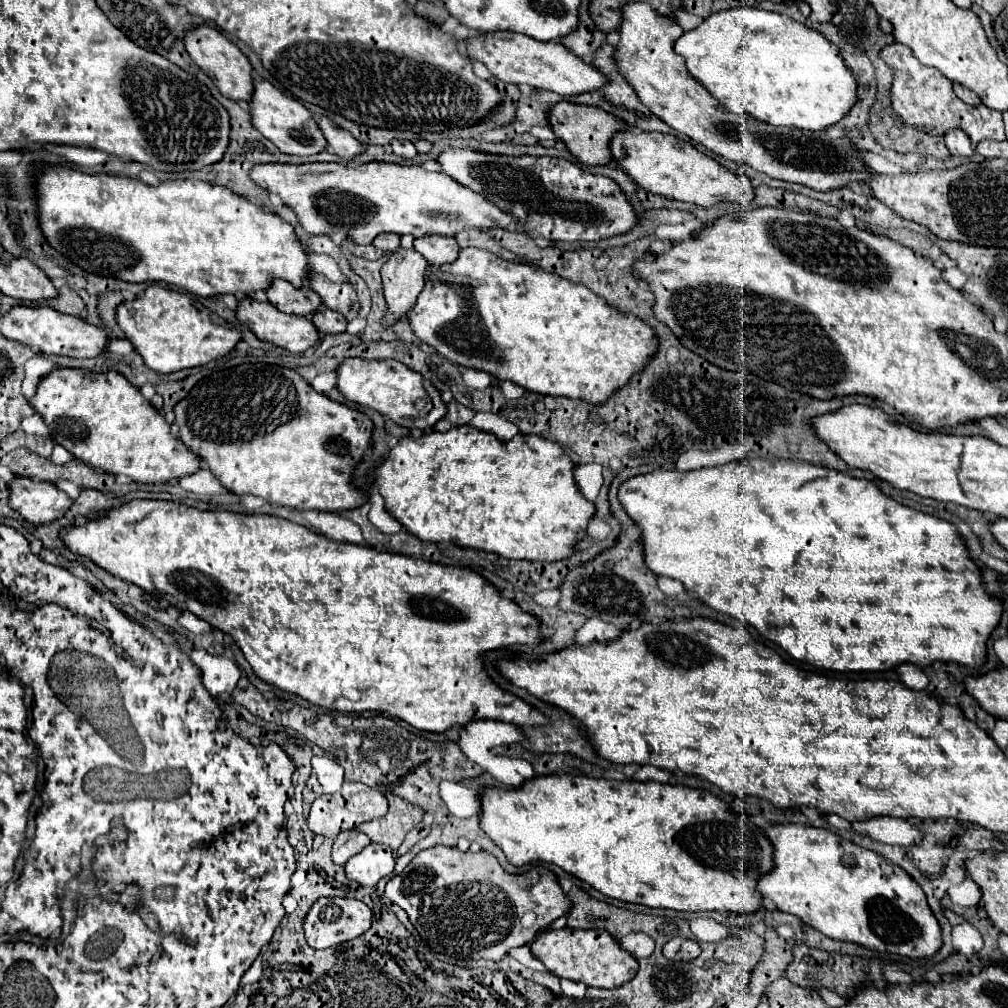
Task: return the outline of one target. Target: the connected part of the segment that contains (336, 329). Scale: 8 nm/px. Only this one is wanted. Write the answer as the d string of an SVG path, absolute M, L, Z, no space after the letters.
M323 309L313 315L313 325L325 335L327 333L343 333L347 327L347 319L343 319L343 315L337 311Z

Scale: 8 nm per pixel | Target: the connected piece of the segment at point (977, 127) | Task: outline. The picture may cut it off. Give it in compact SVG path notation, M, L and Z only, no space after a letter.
M901 43L887 45L881 51L883 61L887 61L895 69L893 89L891 89L891 101L893 109L913 127L931 127L935 133L945 133L953 127L961 127L973 143L979 143L983 139L993 141L1005 141L1005 129L1003 129L1003 115L999 111L993 111L989 107L981 105L967 105L953 93L953 83L935 71L935 67L923 67L919 59L911 53L909 47L903 47Z

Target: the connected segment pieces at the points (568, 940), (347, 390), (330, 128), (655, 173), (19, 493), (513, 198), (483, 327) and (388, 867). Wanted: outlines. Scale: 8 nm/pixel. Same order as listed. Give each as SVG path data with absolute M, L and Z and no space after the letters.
M545 929L531 943L531 951L557 977L581 981L589 987L613 989L631 981L639 969L637 959L627 953L619 941L605 929Z
M345 359L337 369L339 391L361 407L371 407L381 415L393 419L397 425L407 429L431 429L439 419L445 417L447 405L441 401L441 393L425 381L423 375L411 371L395 359L365 361L365 359Z
M321 117L319 127L327 139L327 151L329 153L335 153L343 159L355 159L357 155L361 155L365 151L365 147L359 141L355 141L351 133L337 127L329 117Z
M621 131L611 141L613 159L619 167L641 187L651 193L665 195L671 199L695 203L699 207L713 207L717 203L751 203L755 197L755 189L751 179L745 175L737 175L705 153L697 151L693 145L689 147L681 139L663 133L637 133L637 131Z
M17 477L9 489L9 505L35 527L61 519L73 505L73 499L53 483L33 483L31 479Z
M447 149L439 155L441 171L461 185L485 195L493 205L519 219L525 233L549 237L553 241L601 241L631 231L639 217L621 191L621 187L605 177L593 175L555 157L505 157L471 149Z
M477 247L463 249L455 263L431 265L427 269L425 287L407 319L423 343L435 347L439 355L455 365L491 373L499 381L511 381L533 393L583 399L591 405L607 403L659 351L655 331L637 315L619 313L591 289L551 275L541 267L505 261Z
M369 843L355 859L349 859L345 865L347 877L361 885L377 885L385 875L391 875L395 867L395 857L391 847L383 843Z

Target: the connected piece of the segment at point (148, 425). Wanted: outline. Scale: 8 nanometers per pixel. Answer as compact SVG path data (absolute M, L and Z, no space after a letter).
M53 369L51 375L39 381L37 393L29 399L29 403L45 419L55 443L63 445L79 461L105 473L127 475L137 483L167 483L193 475L201 469L201 459L171 433L171 425L163 419L163 415L117 371L93 373L87 369Z

